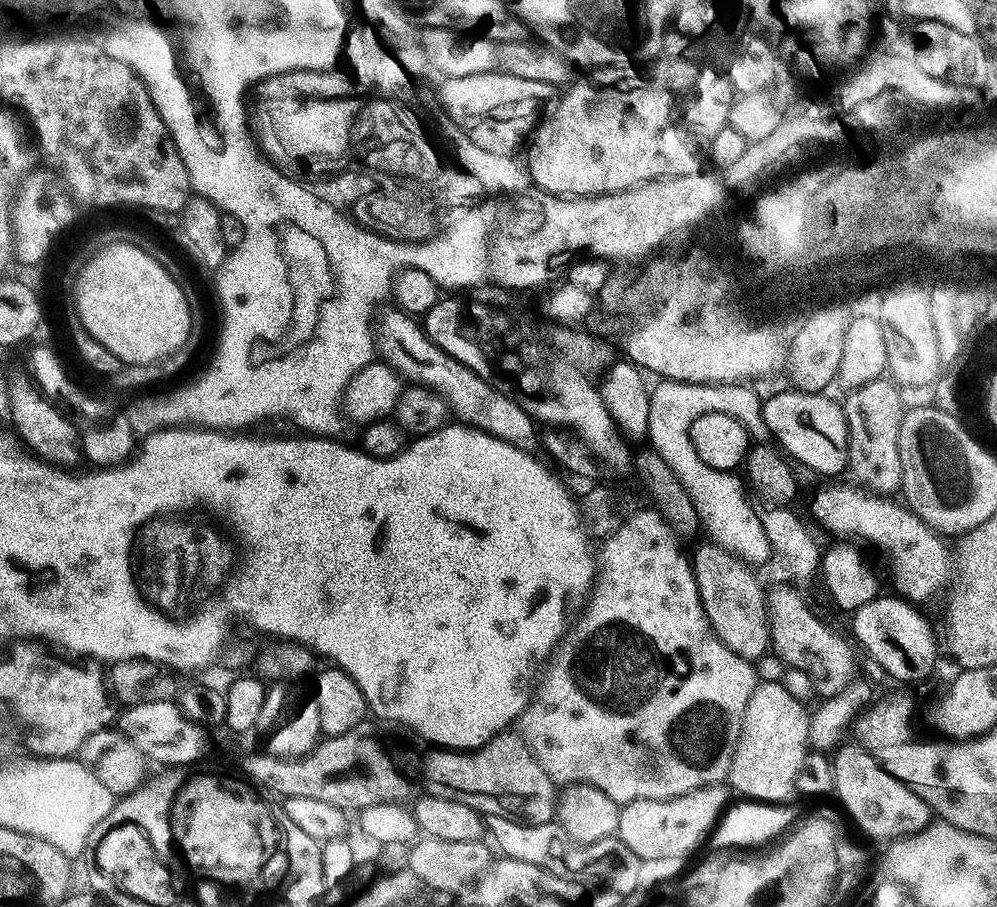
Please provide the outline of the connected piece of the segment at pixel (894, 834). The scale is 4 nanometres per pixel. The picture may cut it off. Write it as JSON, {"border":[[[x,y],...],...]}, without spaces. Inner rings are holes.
{"border":[[[844,742],[832,756],[834,796],[840,799],[848,816],[872,840],[887,842],[920,832],[930,822],[930,809],[926,801],[918,798],[894,774],[890,774],[859,742]]]}

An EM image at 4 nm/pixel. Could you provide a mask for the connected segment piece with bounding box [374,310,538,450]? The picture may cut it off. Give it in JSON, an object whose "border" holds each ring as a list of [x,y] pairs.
{"border":[[[381,311],[374,320],[374,348],[381,361],[389,364],[405,381],[435,391],[448,404],[457,421],[477,428],[479,432],[497,436],[516,448],[528,450],[535,440],[537,443],[537,425],[518,401],[474,374],[474,370],[462,366],[462,362],[451,360],[441,348],[430,342],[423,327],[408,313],[391,311]]]}

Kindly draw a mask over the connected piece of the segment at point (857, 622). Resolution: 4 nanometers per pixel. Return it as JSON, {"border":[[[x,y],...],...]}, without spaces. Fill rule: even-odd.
{"border":[[[881,594],[851,613],[855,643],[865,648],[866,656],[878,662],[886,677],[896,680],[920,680],[936,660],[938,636],[932,633],[928,620],[919,612],[915,603],[895,594]]]}

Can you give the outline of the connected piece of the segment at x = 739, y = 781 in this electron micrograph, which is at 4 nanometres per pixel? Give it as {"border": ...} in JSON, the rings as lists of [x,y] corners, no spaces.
{"border":[[[760,682],[750,694],[750,702],[744,711],[740,737],[734,750],[732,765],[726,777],[733,793],[741,792],[741,797],[752,802],[784,802],[793,795],[798,774],[804,768],[804,760],[810,751],[810,712],[800,705],[800,700],[780,682]]]}

